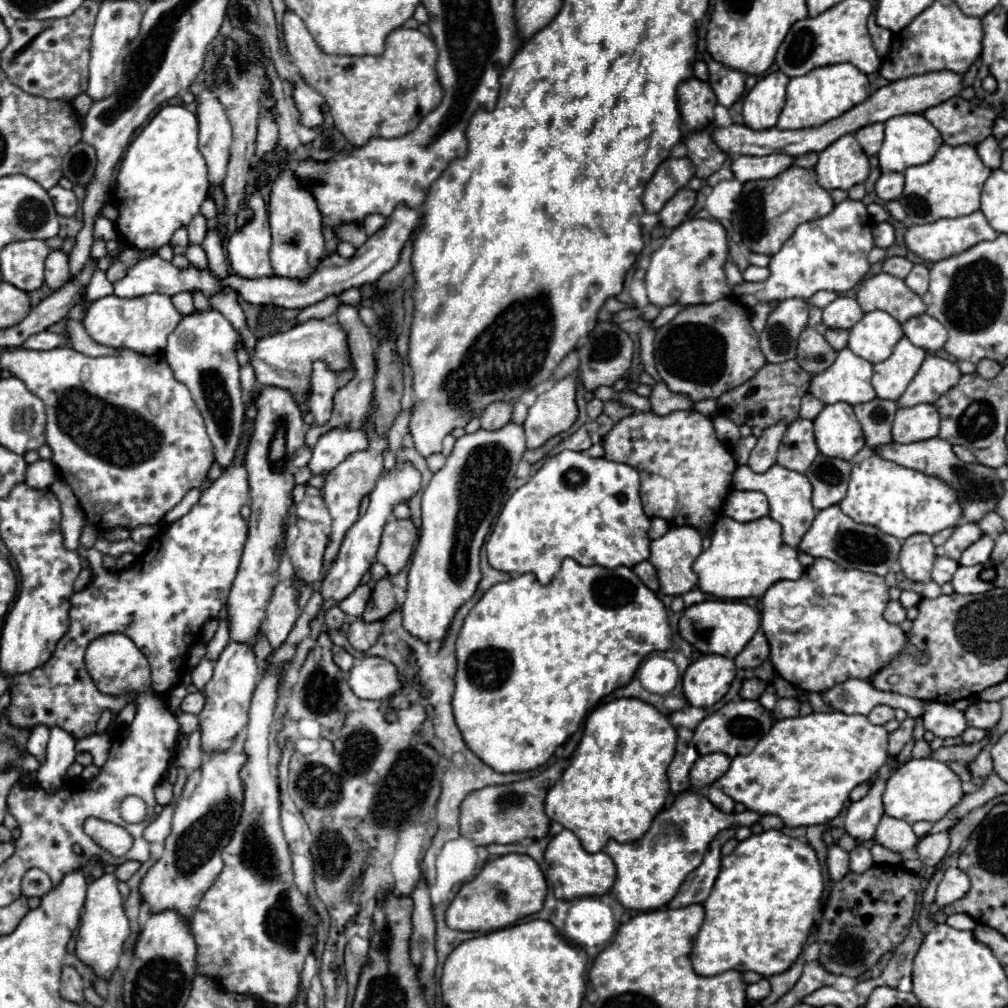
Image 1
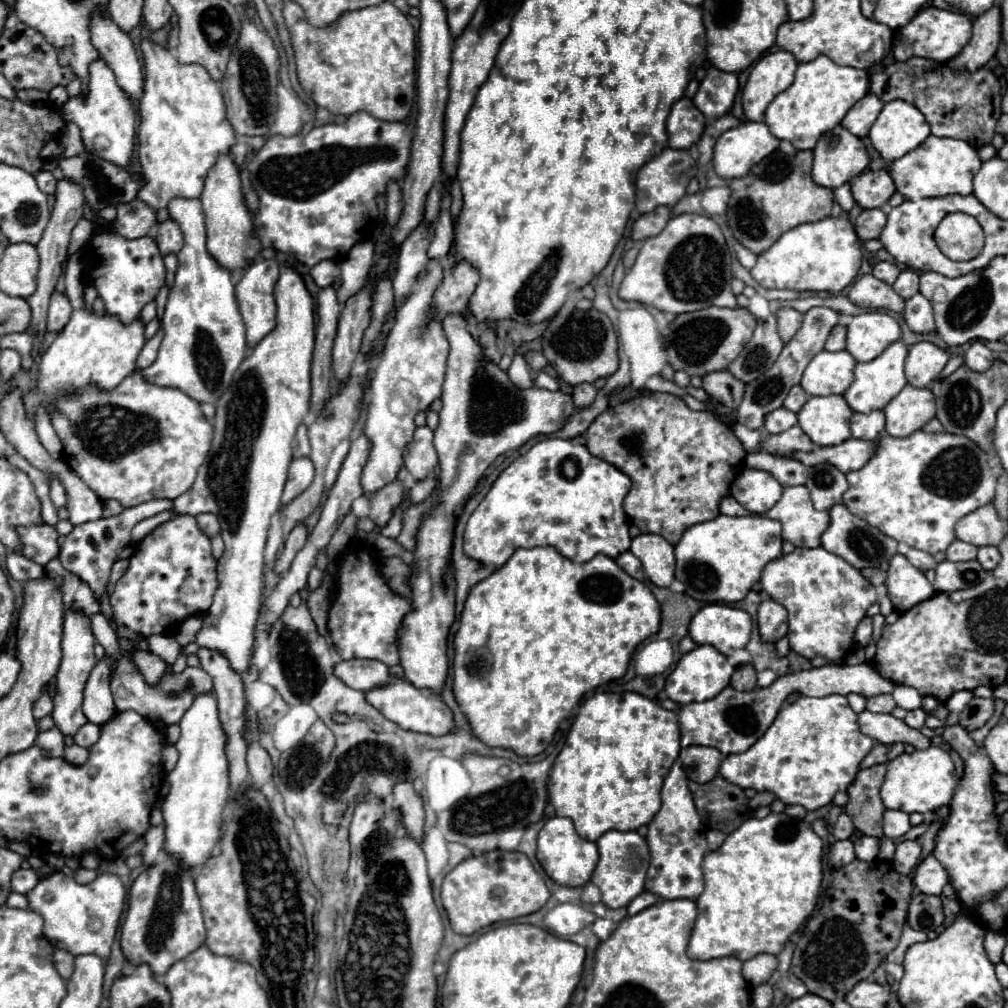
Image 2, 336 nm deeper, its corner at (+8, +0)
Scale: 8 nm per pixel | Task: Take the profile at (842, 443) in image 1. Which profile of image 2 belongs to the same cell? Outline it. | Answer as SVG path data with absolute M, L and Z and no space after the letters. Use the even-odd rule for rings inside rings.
M842 395L810 397L798 411L798 425L816 445L838 445L850 439L852 409Z

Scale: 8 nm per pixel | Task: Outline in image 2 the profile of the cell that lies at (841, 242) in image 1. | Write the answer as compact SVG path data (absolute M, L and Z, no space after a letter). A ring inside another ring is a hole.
M844 213L840 219L826 217L822 221L804 223L786 231L768 251L758 255L758 261L752 267L752 277L762 287L772 289L840 293L858 275L860 261L860 241L848 221L848 213Z

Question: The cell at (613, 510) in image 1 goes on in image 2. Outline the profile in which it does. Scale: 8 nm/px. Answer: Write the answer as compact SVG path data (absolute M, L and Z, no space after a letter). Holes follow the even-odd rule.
M560 437L542 439L498 475L486 497L470 515L464 531L464 553L474 561L492 567L502 567L518 547L530 549L540 545L554 545L574 563L586 563L598 553L614 559L628 551L632 541L628 535L628 519L622 509L622 501L628 491L630 477L614 465L590 455L584 445L574 445Z

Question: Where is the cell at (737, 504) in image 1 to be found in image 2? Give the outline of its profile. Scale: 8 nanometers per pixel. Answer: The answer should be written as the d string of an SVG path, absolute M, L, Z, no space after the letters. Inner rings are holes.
M744 469L732 483L730 495L752 513L766 513L782 497L782 485L760 469Z

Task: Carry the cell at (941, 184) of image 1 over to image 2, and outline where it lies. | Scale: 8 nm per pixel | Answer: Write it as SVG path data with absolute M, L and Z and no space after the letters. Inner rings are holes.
M930 135L914 151L896 159L892 163L890 175L894 179L896 191L900 191L906 199L916 201L924 197L944 197L944 195L954 195L954 193L970 195L972 177L978 173L980 165L982 161L978 157L978 151L970 143L950 139L950 137Z

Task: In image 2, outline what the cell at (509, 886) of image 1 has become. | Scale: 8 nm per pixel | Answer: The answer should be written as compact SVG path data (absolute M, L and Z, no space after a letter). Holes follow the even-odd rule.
M490 851L480 857L468 857L462 863L458 863L444 877L444 883L442 883L442 905L448 913L450 927L458 935L472 935L492 923L510 921L510 919L534 913L546 905L548 897L550 897L550 893L548 893L548 887L546 887L542 875L532 867L530 859L518 851Z

